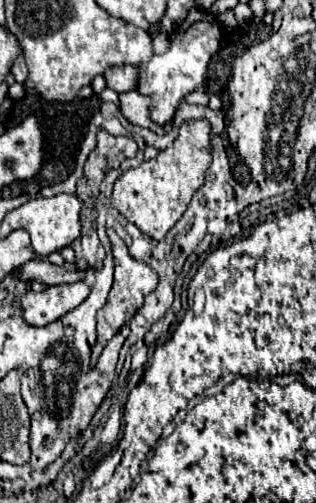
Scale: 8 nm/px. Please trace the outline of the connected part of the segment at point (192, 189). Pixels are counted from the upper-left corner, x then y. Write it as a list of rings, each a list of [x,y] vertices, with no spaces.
[[[197,120],[185,122],[181,128],[179,138],[169,148],[161,150],[155,160],[147,160],[123,172],[113,186],[113,206],[153,240],[163,240],[177,224],[193,194],[205,184],[205,170],[211,164],[211,124],[207,120]]]

